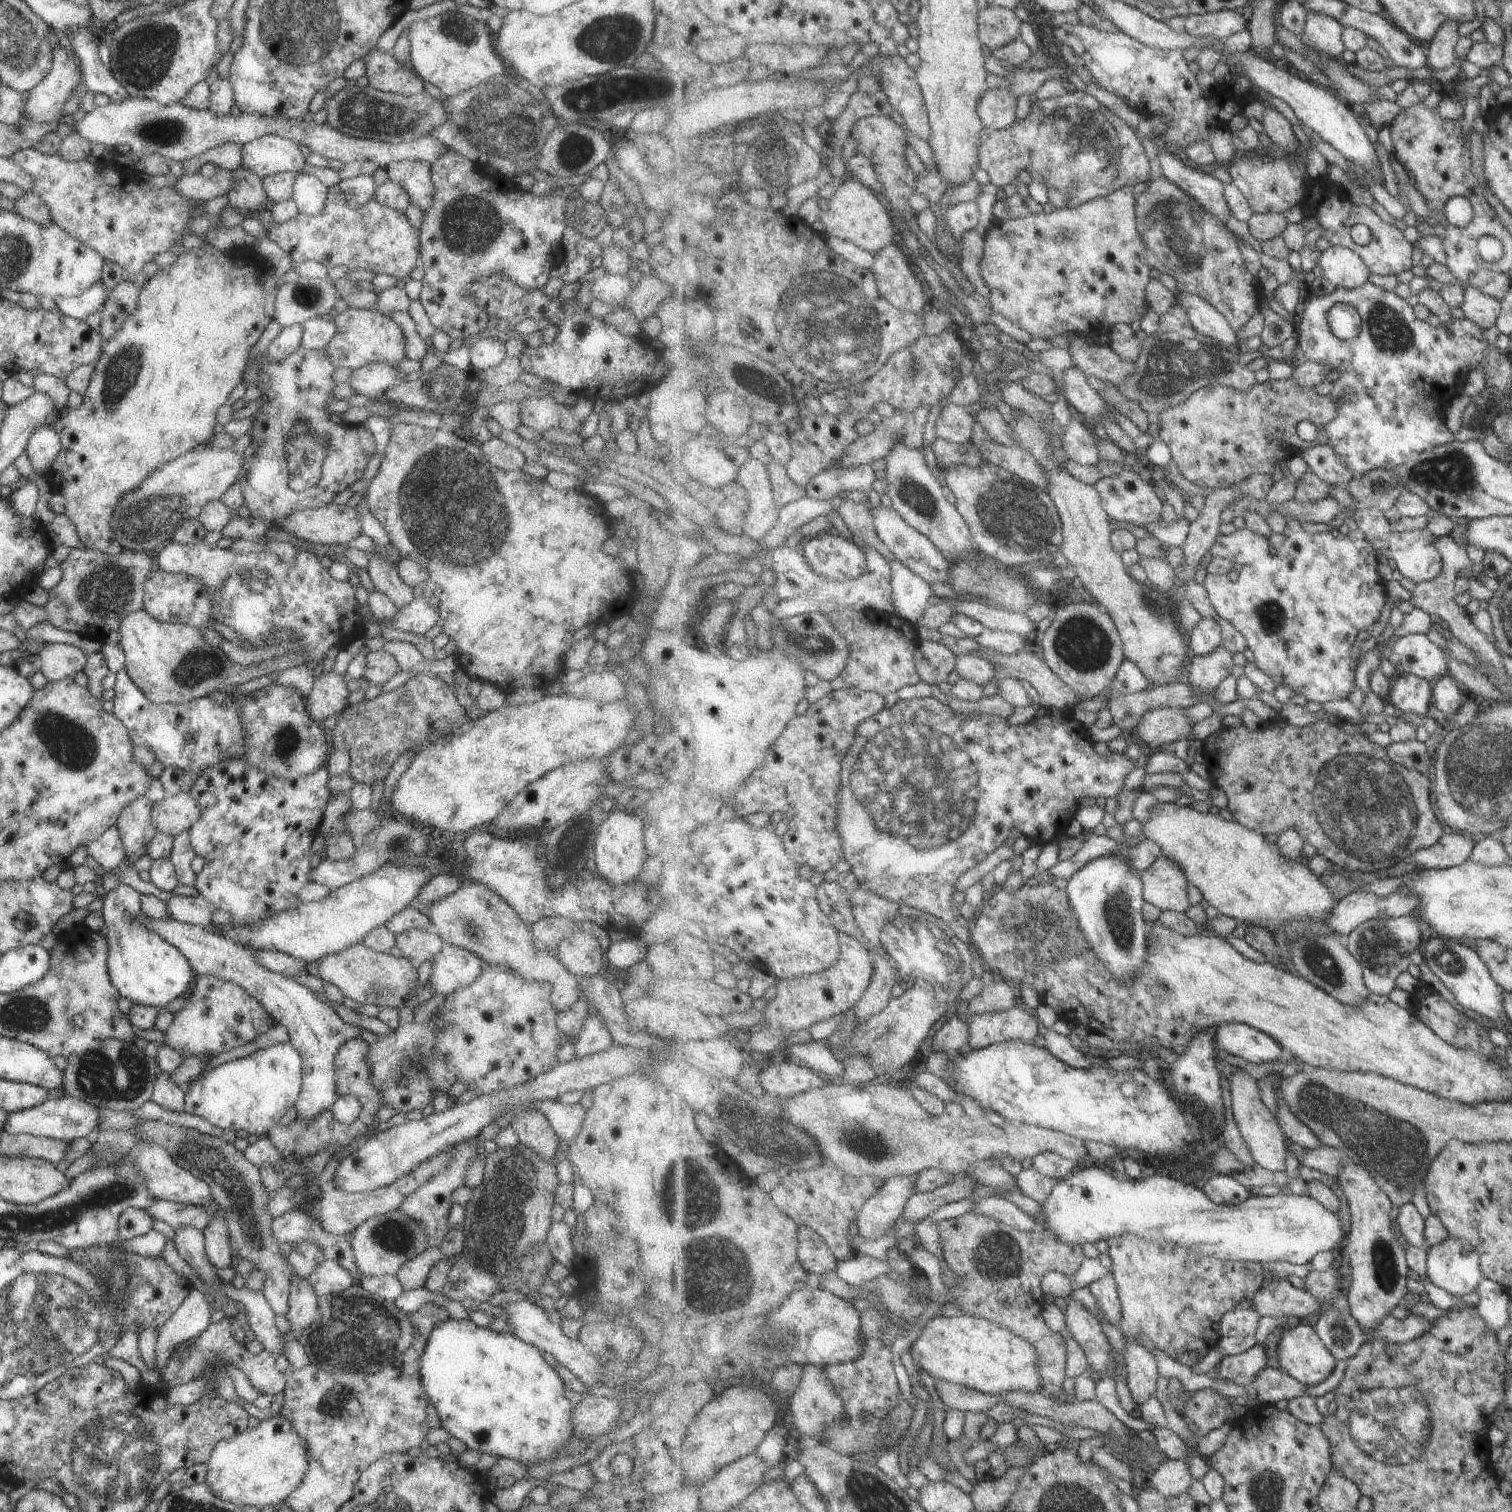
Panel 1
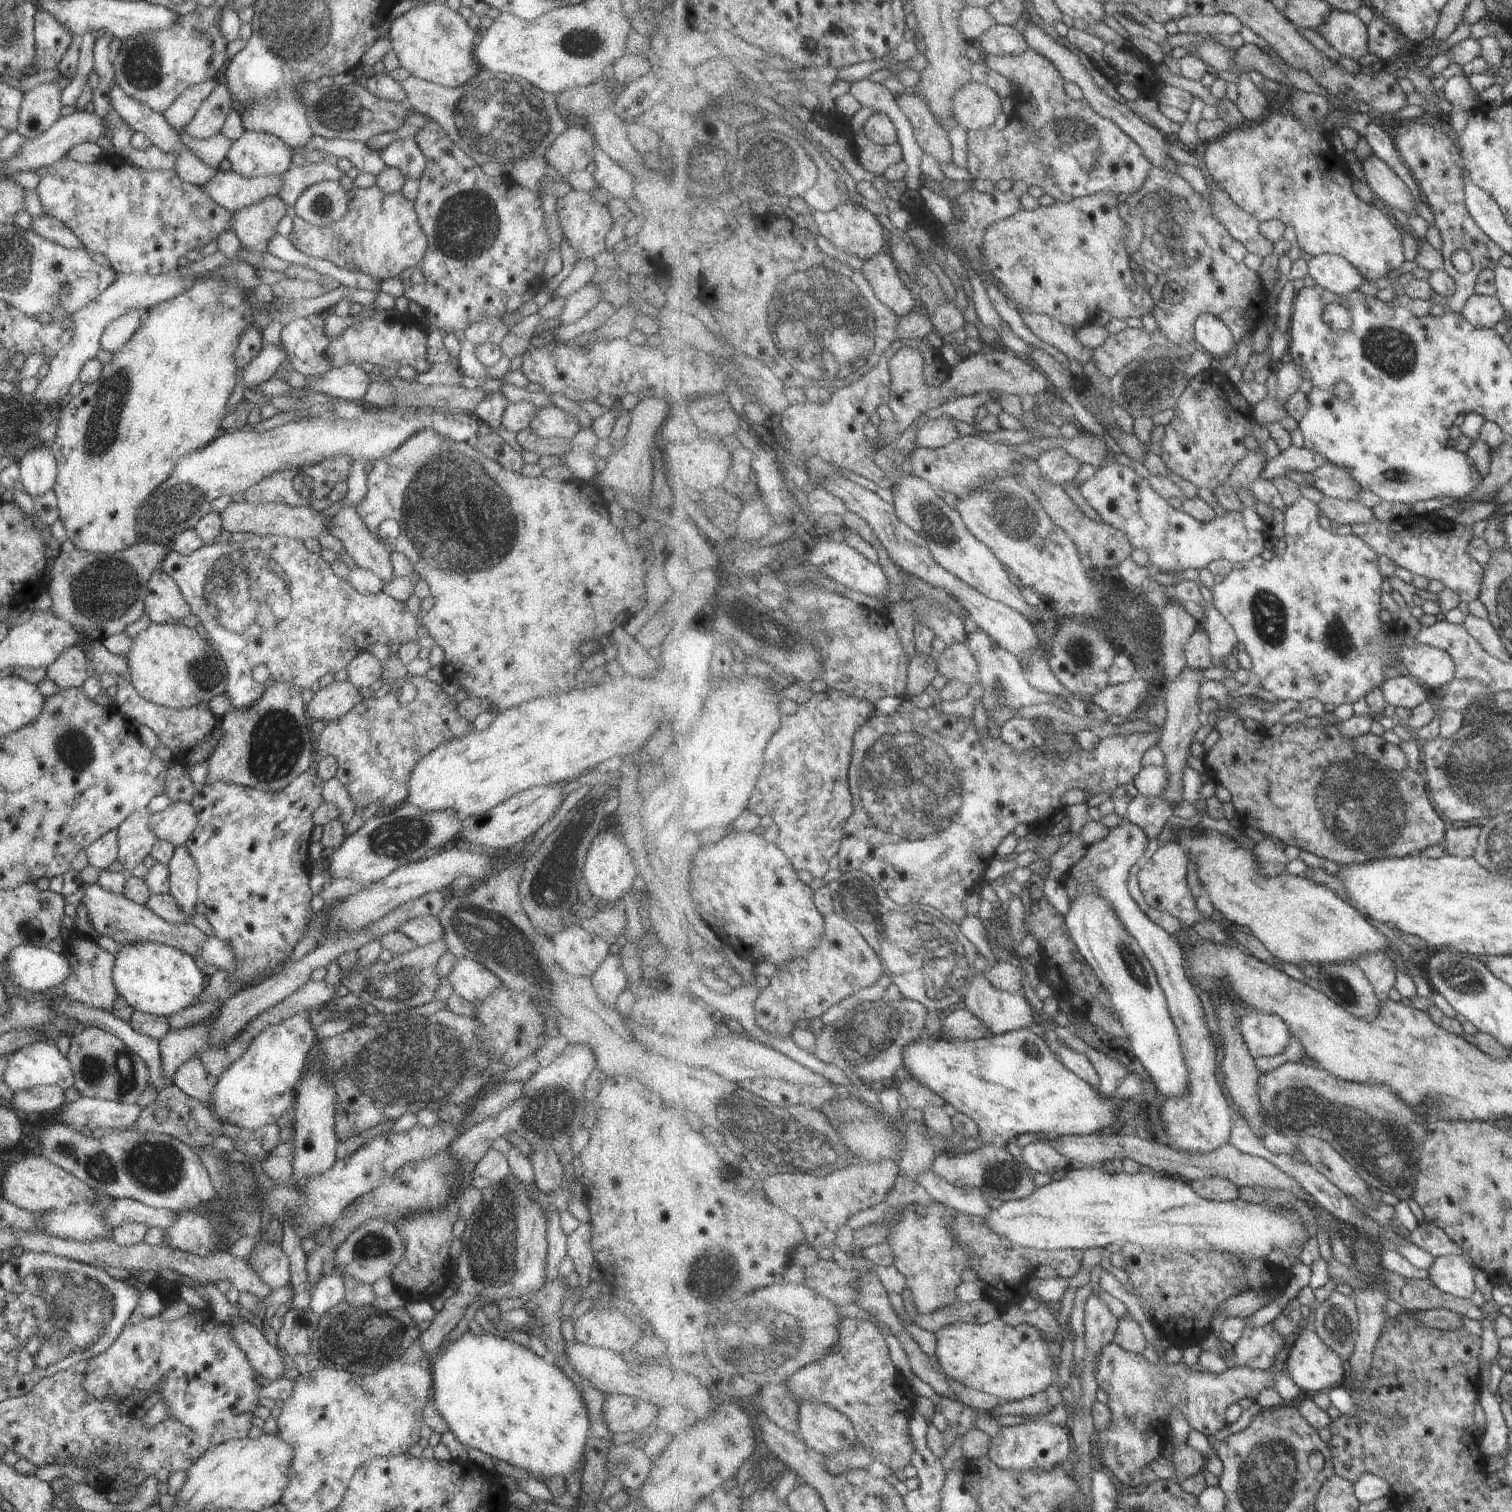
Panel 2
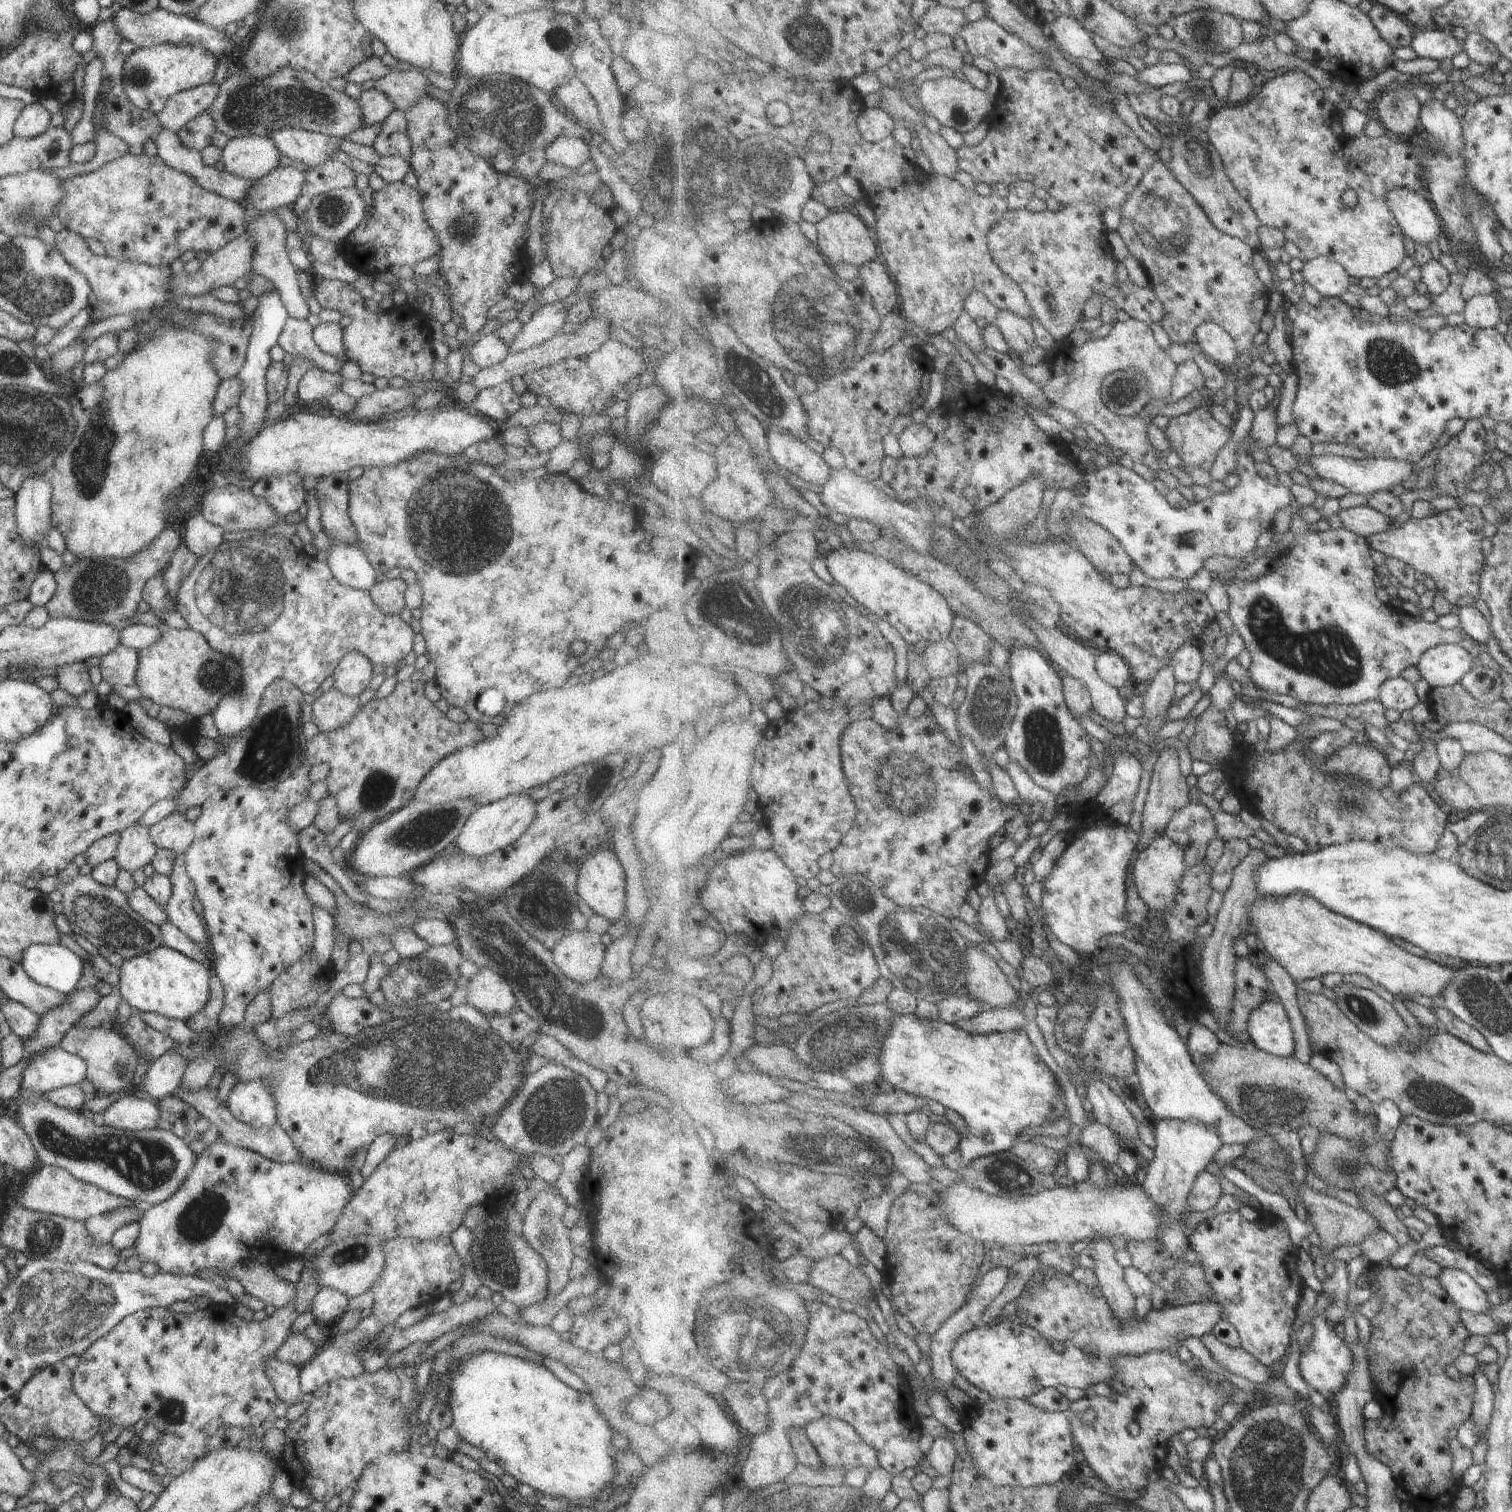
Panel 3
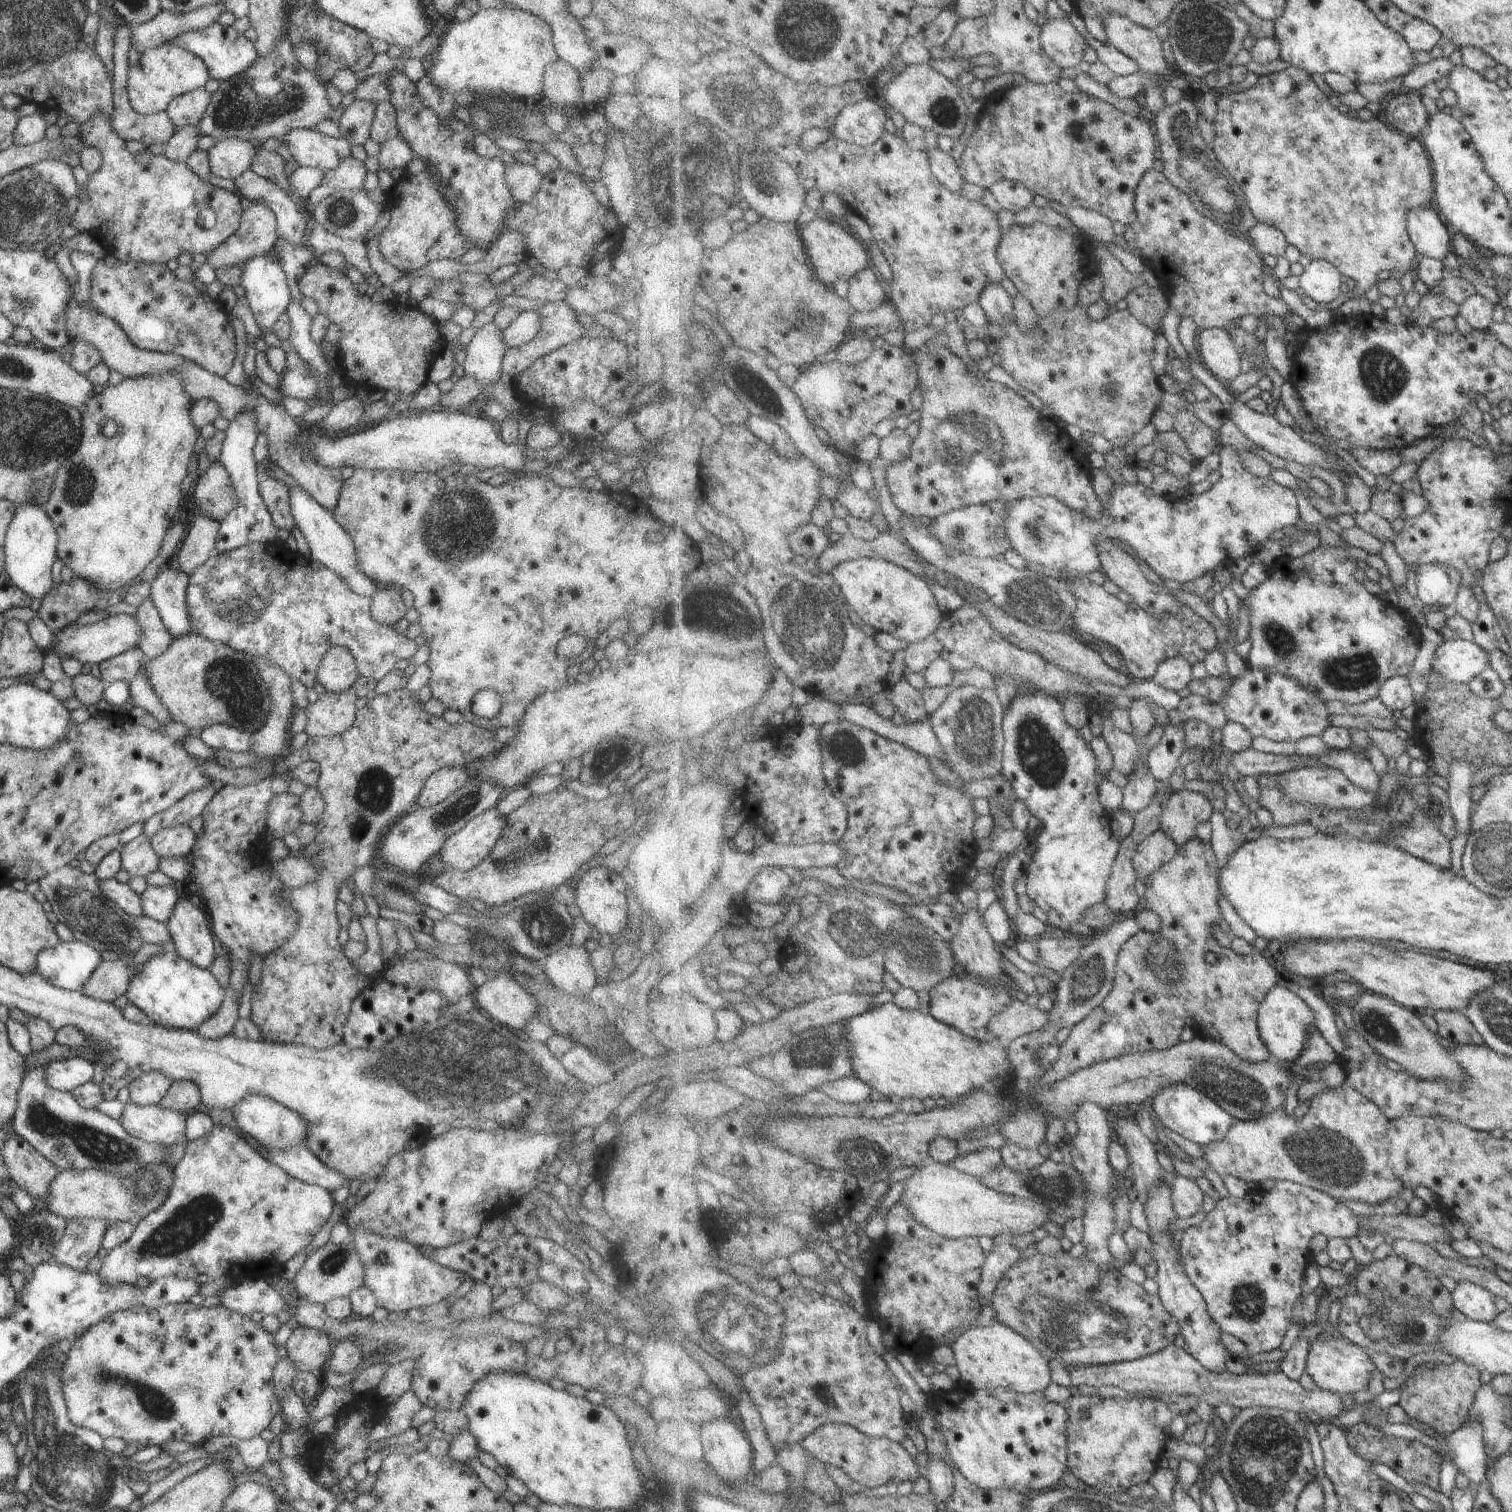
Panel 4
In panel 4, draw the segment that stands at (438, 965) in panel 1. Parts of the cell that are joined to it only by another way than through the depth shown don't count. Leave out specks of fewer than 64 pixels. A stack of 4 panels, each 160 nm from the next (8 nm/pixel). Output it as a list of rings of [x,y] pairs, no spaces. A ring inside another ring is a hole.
[[[496,974],[481,986],[474,986],[473,998],[477,1008],[510,1028],[523,1029],[539,1009],[537,1000],[510,974]]]

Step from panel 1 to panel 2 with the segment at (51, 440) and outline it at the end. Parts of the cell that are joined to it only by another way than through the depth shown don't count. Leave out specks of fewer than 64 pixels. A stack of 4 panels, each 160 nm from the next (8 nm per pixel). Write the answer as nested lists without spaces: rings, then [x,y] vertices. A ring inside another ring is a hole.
[[[40,445],[24,453],[18,466],[24,491],[32,498],[53,488],[57,477],[57,462],[51,445]]]

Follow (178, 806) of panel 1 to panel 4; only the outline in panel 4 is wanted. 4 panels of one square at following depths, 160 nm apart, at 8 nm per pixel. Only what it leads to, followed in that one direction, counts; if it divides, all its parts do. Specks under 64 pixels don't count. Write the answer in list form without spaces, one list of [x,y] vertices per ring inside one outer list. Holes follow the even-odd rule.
[[[188,824],[169,826],[151,836],[153,851],[162,857],[190,856],[197,834]]]

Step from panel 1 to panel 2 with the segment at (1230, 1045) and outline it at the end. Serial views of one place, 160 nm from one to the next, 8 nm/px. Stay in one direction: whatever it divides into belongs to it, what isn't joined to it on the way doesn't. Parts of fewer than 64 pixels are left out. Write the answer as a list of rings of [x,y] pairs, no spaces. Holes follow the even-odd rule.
[[[1246,1011],[1241,1029],[1254,1058],[1284,1054],[1292,1044],[1290,1025],[1280,1016],[1262,1011]]]

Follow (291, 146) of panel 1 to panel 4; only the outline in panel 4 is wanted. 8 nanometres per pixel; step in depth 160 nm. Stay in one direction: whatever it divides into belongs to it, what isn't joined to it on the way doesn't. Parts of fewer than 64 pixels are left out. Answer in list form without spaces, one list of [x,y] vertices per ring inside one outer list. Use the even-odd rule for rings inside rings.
[[[232,137],[217,141],[215,146],[207,151],[211,173],[220,178],[235,180],[251,169],[257,150],[258,147],[252,141]]]

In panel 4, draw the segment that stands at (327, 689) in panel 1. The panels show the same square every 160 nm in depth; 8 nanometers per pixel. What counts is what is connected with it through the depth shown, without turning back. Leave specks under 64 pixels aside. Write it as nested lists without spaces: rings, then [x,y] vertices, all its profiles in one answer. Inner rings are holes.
[[[350,688],[341,693],[326,690],[315,696],[304,709],[307,712],[308,723],[304,730],[309,737],[333,737],[352,726],[357,699],[356,688]]]

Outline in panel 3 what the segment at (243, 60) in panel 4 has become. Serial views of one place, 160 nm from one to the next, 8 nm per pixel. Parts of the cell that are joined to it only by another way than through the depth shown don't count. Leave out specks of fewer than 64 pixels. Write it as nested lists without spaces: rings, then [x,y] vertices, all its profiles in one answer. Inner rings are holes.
[[[160,6],[146,14],[138,14],[131,8],[122,7],[113,16],[113,23],[122,38],[136,44],[138,49],[161,44],[189,45],[190,43],[202,43],[205,49],[208,49],[219,60],[227,54],[232,55],[237,47],[230,42],[230,37],[223,29],[208,26],[189,15],[171,13]]]

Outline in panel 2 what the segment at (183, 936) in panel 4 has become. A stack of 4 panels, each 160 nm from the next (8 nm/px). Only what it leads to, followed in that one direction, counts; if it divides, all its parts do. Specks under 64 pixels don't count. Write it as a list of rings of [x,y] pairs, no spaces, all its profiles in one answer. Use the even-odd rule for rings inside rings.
[[[185,843],[176,846],[169,862],[170,894],[187,914],[187,922],[198,902],[199,868]]]

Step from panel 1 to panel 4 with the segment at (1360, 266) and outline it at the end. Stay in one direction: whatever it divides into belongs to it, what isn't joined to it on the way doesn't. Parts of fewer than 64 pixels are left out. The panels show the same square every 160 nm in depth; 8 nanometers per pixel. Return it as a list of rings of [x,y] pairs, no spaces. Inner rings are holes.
[[[1316,259],[1304,268],[1299,284],[1308,296],[1317,302],[1334,302],[1344,286],[1345,276],[1329,260]]]

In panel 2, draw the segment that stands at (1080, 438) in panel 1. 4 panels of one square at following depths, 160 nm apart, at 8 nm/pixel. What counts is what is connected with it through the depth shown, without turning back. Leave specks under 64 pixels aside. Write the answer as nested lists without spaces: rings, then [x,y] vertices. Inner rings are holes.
[[[1052,443],[1049,450],[1039,457],[1038,462],[1045,477],[1062,487],[1062,484],[1066,484],[1068,480],[1073,481],[1078,476],[1083,460],[1072,456],[1066,448],[1057,447],[1057,444]]]

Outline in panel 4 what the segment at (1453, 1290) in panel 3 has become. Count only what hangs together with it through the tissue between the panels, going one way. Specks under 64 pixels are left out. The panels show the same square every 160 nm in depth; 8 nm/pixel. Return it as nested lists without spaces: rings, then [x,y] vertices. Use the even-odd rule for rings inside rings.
[[[1468,1280],[1457,1283],[1453,1297],[1457,1308],[1474,1321],[1490,1323],[1499,1313],[1496,1312],[1492,1293],[1477,1283]]]

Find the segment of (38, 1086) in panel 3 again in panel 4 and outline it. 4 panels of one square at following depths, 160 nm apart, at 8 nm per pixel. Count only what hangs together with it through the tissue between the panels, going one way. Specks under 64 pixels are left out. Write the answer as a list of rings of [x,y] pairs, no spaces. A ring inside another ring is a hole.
[[[84,1057],[58,1059],[46,1067],[45,1081],[53,1089],[70,1092],[75,1086],[90,1081],[95,1068],[94,1062]]]

